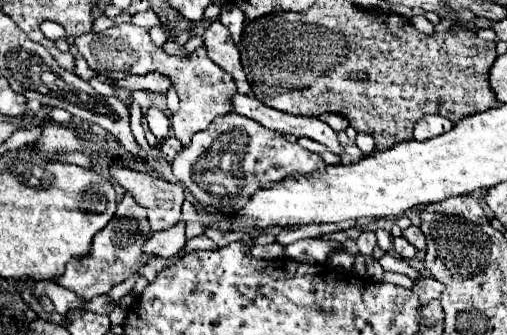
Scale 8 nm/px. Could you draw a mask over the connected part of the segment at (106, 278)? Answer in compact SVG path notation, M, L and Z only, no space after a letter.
M126 193L118 203L118 211L112 217L112 221L94 237L90 255L84 259L72 259L66 265L64 275L58 277L56 283L86 299L108 293L114 285L126 281L130 275L134 275L142 265L146 265L154 257L142 251L142 245L150 239L150 235L152 229L148 225L148 215L140 205L136 205L132 195Z

